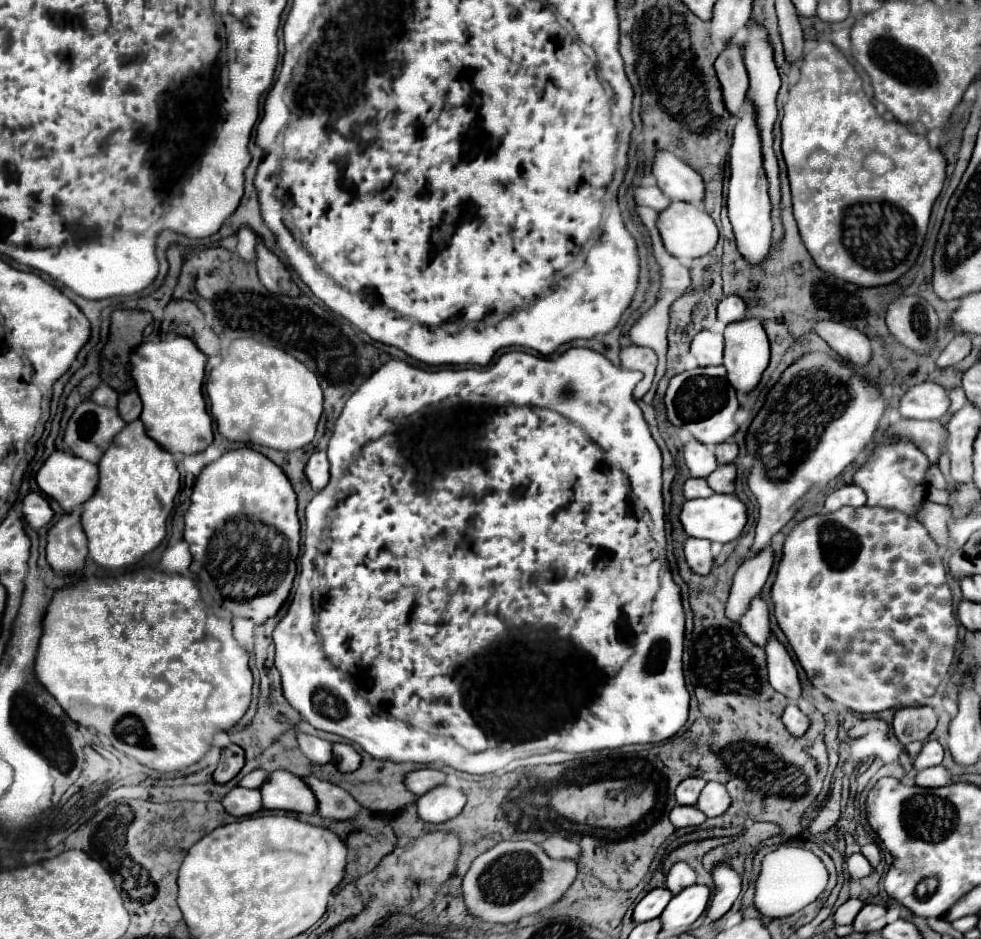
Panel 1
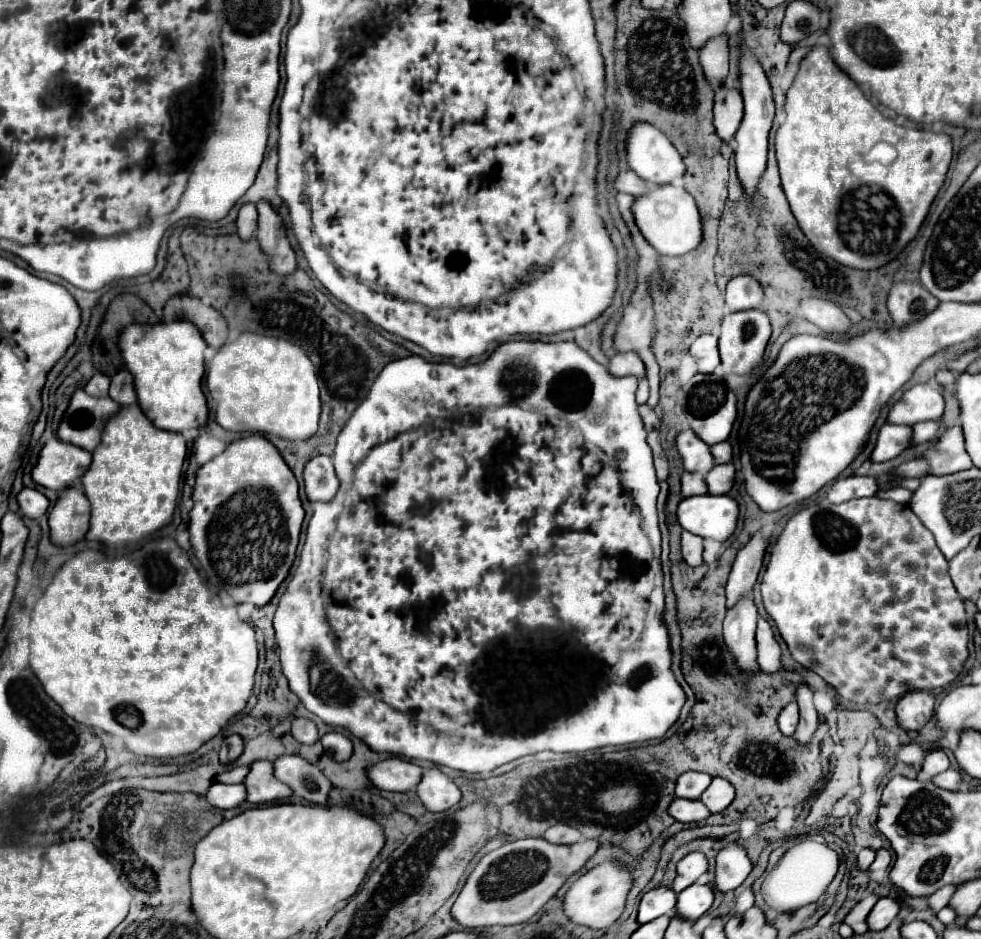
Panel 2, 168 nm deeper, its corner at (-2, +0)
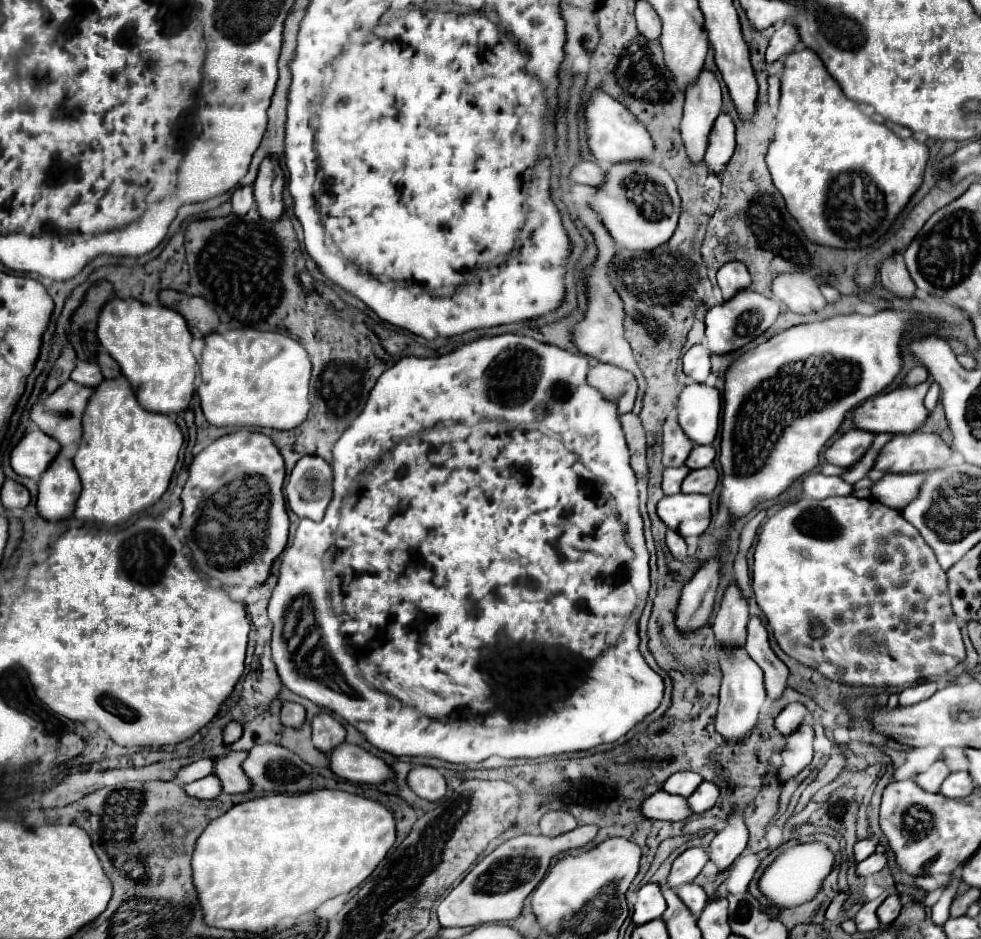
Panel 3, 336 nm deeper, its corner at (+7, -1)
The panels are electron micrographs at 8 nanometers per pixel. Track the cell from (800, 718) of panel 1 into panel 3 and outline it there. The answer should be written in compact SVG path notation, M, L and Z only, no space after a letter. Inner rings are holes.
M792 702L792 704L786 704L780 714L774 718L774 728L782 734L782 736L788 736L794 728L798 728L798 724L802 720L810 720L812 714L806 710L804 704L798 704L798 702Z

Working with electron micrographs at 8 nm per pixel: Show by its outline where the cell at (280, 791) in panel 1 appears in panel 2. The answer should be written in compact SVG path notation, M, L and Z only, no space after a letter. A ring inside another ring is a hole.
M269 761L251 763L243 785L247 789L247 801L255 805L285 799L291 795L291 789L285 783L281 783L279 779L275 779L273 765Z

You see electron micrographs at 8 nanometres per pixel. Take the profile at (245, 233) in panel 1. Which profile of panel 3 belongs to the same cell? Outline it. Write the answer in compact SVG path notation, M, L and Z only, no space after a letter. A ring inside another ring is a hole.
M240 186L232 194L232 212L236 216L244 216L250 208L254 206L254 196L252 196L252 186Z

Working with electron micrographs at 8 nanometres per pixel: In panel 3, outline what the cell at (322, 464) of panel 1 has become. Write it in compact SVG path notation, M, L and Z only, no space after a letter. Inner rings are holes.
M320 456L300 458L286 486L286 498L296 516L320 520L332 498L330 464Z

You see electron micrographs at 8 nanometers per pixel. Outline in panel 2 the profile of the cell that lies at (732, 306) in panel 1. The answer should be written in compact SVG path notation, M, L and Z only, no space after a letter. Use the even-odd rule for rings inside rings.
M737 275L727 283L725 301L727 301L729 311L759 309L761 299L763 299L763 287L751 275Z

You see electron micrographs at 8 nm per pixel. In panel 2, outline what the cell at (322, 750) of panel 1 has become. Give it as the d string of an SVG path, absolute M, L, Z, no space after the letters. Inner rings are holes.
M295 717L293 719L293 737L299 741L299 743L305 743L305 745L311 745L319 739L317 735L317 725L311 721L311 719L305 719L305 717Z

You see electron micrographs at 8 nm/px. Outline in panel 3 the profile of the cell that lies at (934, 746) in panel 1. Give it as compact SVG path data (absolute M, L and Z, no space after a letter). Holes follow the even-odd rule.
M936 760L926 772L918 774L918 776L914 778L914 782L916 782L918 786L922 786L924 790L928 790L928 792L938 792L942 780L944 780L948 774L950 774L948 766L946 766L942 760Z

